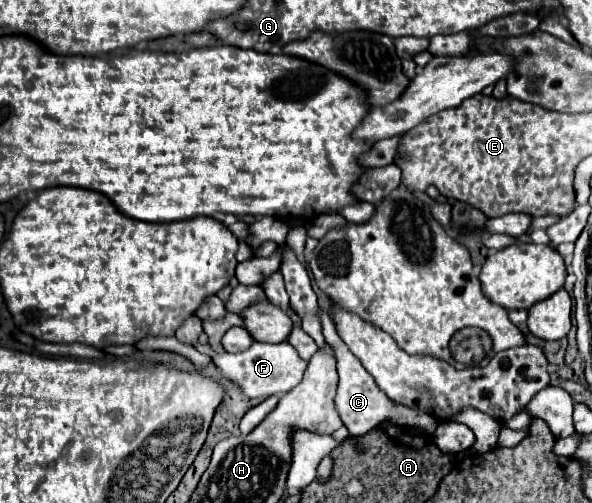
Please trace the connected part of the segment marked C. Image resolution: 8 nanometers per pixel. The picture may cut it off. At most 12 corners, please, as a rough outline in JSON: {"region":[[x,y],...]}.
{"region":[[319,313],[334,347],[339,382],[334,407],[350,435],[386,419],[432,435],[438,421],[396,405]]}

